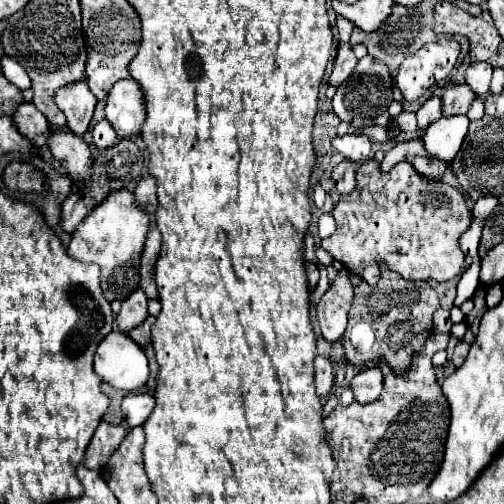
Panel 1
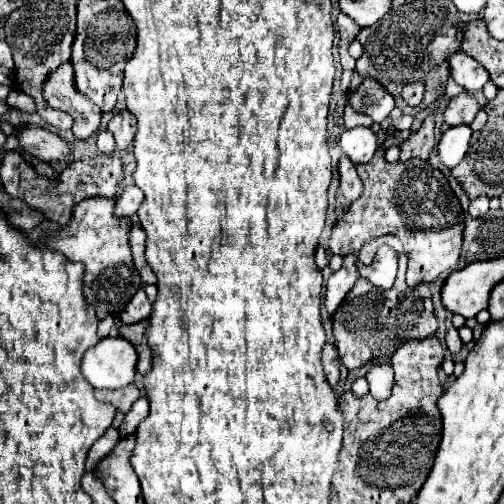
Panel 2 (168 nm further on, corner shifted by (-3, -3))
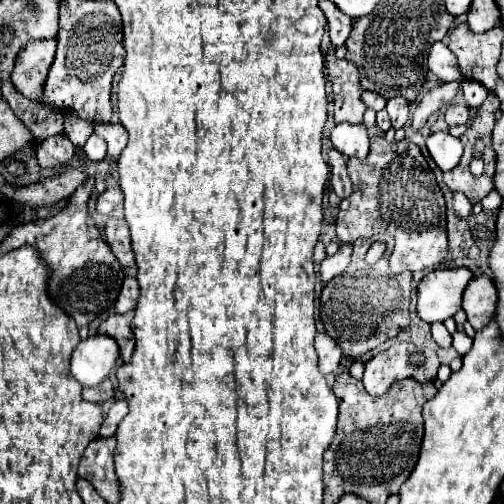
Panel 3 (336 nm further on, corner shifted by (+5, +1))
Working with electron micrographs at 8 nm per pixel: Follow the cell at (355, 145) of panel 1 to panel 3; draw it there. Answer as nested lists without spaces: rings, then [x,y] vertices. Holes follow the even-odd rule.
[[[336,124],[330,140],[344,156],[354,156],[360,160],[368,156],[368,134],[364,124]]]

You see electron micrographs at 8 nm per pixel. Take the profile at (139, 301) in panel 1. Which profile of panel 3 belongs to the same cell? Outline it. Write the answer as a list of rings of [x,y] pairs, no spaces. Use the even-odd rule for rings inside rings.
[[[126,276],[122,290],[120,290],[120,296],[116,300],[116,312],[118,314],[132,312],[136,308],[136,302],[138,302],[138,282],[136,282],[136,278]]]

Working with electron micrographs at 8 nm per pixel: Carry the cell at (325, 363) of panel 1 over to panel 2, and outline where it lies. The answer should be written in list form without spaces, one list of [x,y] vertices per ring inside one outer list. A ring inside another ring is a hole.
[[[330,344],[324,346],[322,350],[322,366],[326,372],[326,380],[330,386],[336,386],[338,378],[340,378],[340,370],[338,370],[338,350]]]

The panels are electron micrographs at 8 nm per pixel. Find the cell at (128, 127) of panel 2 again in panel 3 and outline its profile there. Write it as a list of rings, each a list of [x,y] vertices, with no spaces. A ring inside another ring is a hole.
[[[96,124],[94,126],[94,134],[106,140],[106,144],[108,144],[108,156],[114,158],[114,160],[120,156],[120,152],[126,146],[126,140],[128,140],[128,134],[126,134],[126,130],[124,130],[122,124],[108,124],[108,126]]]

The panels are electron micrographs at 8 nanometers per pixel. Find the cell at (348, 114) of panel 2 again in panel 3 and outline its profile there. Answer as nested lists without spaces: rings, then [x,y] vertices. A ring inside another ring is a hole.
[[[330,46],[324,52],[324,72],[328,74],[332,82],[332,94],[334,94],[334,120],[350,122],[350,124],[362,124],[364,116],[364,102],[362,102],[362,86],[358,68],[352,66],[346,58],[336,58],[336,46]]]

